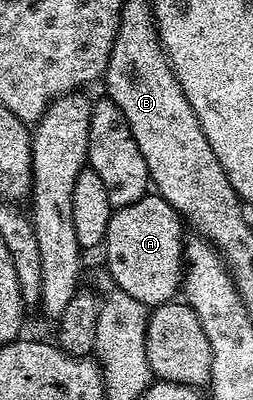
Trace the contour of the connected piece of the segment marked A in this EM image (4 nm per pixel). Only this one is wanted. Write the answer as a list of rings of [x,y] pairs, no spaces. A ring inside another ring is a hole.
[[[147,192],[136,204],[117,207],[108,220],[108,232],[104,243],[106,250],[105,273],[128,296],[136,296],[140,304],[153,308],[173,302],[179,297],[184,273],[184,233],[182,234],[183,219],[157,192]]]

